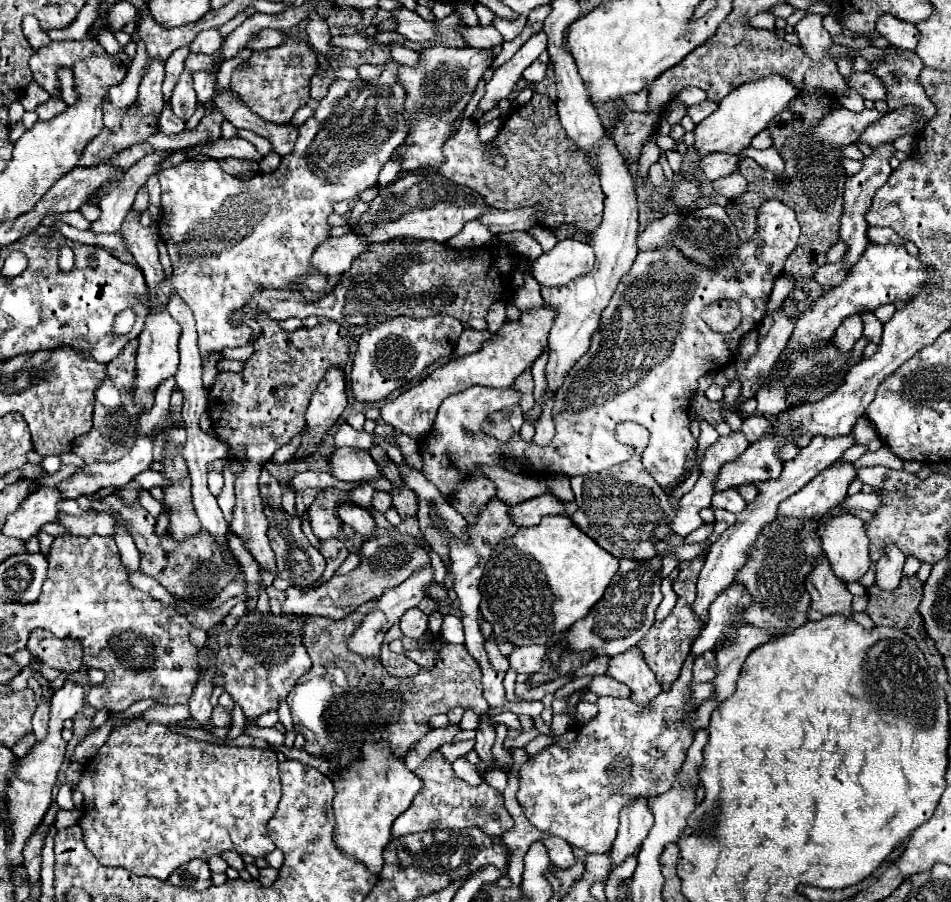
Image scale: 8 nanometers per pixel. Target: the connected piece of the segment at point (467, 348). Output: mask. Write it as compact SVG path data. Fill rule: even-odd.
M466 328L466 330L462 332L462 336L460 336L460 340L458 340L458 346L456 346L456 350L452 352L450 360L462 358L462 356L472 354L472 352L478 352L478 350L482 348L484 340L490 340L492 336L494 336L494 332L490 332L490 330L480 332L480 330L474 330L474 328Z

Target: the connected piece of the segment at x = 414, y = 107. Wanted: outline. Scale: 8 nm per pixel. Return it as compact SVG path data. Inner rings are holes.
M430 46L422 50L420 64L416 68L400 66L400 82L408 92L408 104L404 110L408 112L408 146L400 146L400 154L404 158L402 170L414 172L420 168L438 168L442 162L442 144L450 138L452 126L458 114L466 108L468 100L474 94L476 82L490 68L492 56L490 50L476 48L444 48Z

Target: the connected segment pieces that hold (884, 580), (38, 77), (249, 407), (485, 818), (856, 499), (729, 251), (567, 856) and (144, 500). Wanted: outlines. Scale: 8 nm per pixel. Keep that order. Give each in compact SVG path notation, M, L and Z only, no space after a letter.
M888 544L880 560L876 562L876 584L880 584L880 588L884 590L894 590L902 578L904 560L904 552L894 544Z
M86 36L80 42L66 40L56 42L52 40L48 46L42 46L34 50L29 60L29 67L32 70L34 82L38 82L50 96L62 98L62 86L58 80L60 68L74 68L78 60L90 58L90 56L106 56L114 64L120 64L120 56L112 56L104 50L102 44L98 44L92 36Z
M266 314L258 316L258 324L262 332L256 338L254 354L248 358L242 372L218 372L216 384L212 384L208 392L208 404L212 426L218 438L230 446L228 456L236 458L234 450L238 446L246 448L246 464L242 464L244 476L236 480L236 508L230 532L244 540L244 546L262 570L278 576L276 554L268 538L268 520L264 516L258 492L260 468L272 458L278 448L288 444L294 434L306 428L304 414L310 404L312 392L318 388L320 380L332 364L346 364L348 330L328 320L318 324L316 328L286 332L278 326L276 320Z
M434 750L414 772L422 782L424 790L414 798L412 806L394 820L392 837L404 834L416 834L424 830L444 830L444 828L466 828L478 826L484 828L490 836L502 836L504 832L514 828L514 820L504 806L504 796L498 794L490 784L470 786L462 778L456 776L452 764L442 756L442 752Z
M858 492L854 496L846 496L844 504L840 504L842 508L848 510L854 510L854 508L862 508L862 510L868 510L868 512L876 512L880 506L882 506L882 498L878 492L872 492L872 494L864 494L864 492Z
M710 204L688 212L670 212L658 220L648 222L646 230L638 236L638 250L676 246L688 262L704 270L718 270L732 266L732 256L736 254L738 244L740 244L738 232L732 226L726 210L718 204Z
M550 834L550 836L542 838L542 844L546 846L548 856L550 856L550 862L552 862L554 866L560 866L560 868L570 868L570 866L574 866L576 858L574 858L574 854L572 854L572 846L570 846L568 842L564 842L564 838Z
M144 488L138 490L138 502L140 502L154 518L158 518L158 516L162 514L162 504L158 502L148 490L144 490Z

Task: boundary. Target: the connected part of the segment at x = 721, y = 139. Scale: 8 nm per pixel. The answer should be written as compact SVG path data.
M782 74L762 76L754 82L746 82L732 90L718 106L714 114L710 114L706 120L702 120L696 126L696 150L698 154L710 154L710 152L728 152L728 154L740 154L744 148L750 146L752 138L762 132L784 108L788 108L790 100L798 96L798 88L790 82L790 78Z

